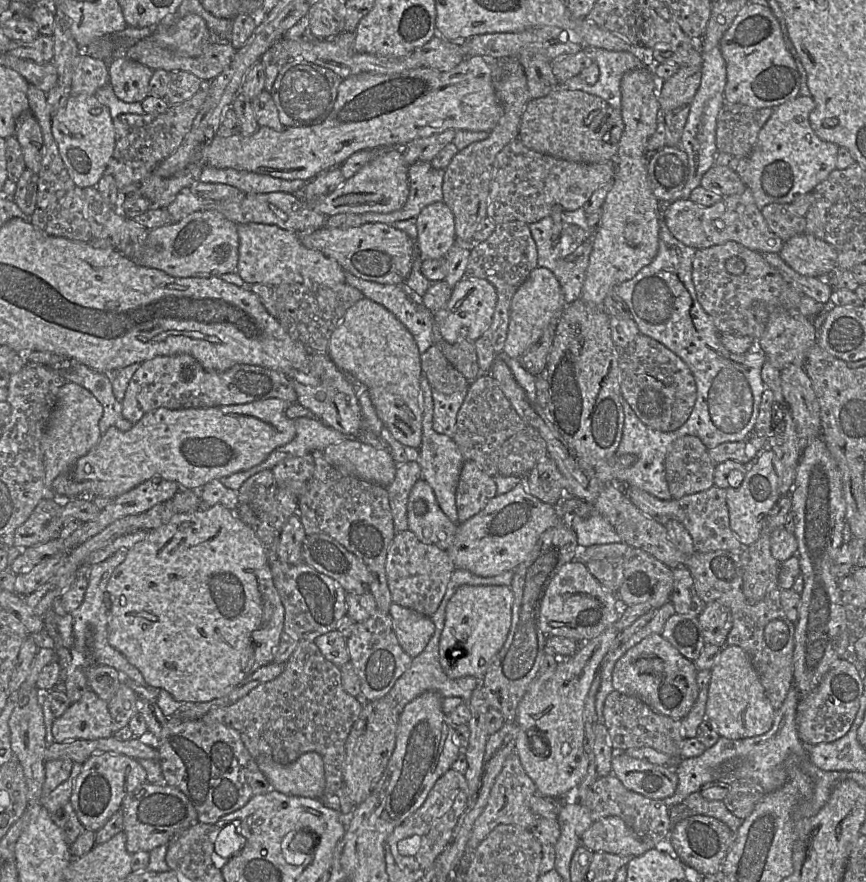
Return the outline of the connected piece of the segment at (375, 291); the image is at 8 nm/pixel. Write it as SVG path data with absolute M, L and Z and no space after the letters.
M345 273L345 282L390 311L412 334L420 354L434 345L433 314L406 284L380 284Z

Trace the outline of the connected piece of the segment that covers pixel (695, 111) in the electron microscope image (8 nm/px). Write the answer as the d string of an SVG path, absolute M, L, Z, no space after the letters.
M719 46L713 47L710 51L701 54L701 56L700 84L689 104L689 113L679 143L679 147L688 157L689 176L684 188L672 198L673 201L690 198L691 191L700 186L702 176L715 164L719 152L716 146L716 122L717 115L725 102L723 93L726 84L726 62Z

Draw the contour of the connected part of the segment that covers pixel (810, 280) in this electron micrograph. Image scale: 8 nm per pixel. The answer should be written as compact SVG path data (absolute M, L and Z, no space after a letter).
M761 253L764 259L776 268L782 277L798 291L810 296L814 300L827 305L833 288L824 278L804 276L792 269L779 255L779 253Z

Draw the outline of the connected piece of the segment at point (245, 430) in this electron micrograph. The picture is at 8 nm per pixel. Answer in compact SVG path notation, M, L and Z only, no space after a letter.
M269 398L245 404L209 408L157 408L145 414L127 431L112 426L101 435L98 443L80 457L69 474L59 475L52 483L54 496L60 499L116 498L146 480L163 478L178 483L181 488L198 490L213 479L248 470L263 462L273 451L291 442L296 435L294 420L286 416L291 404Z

